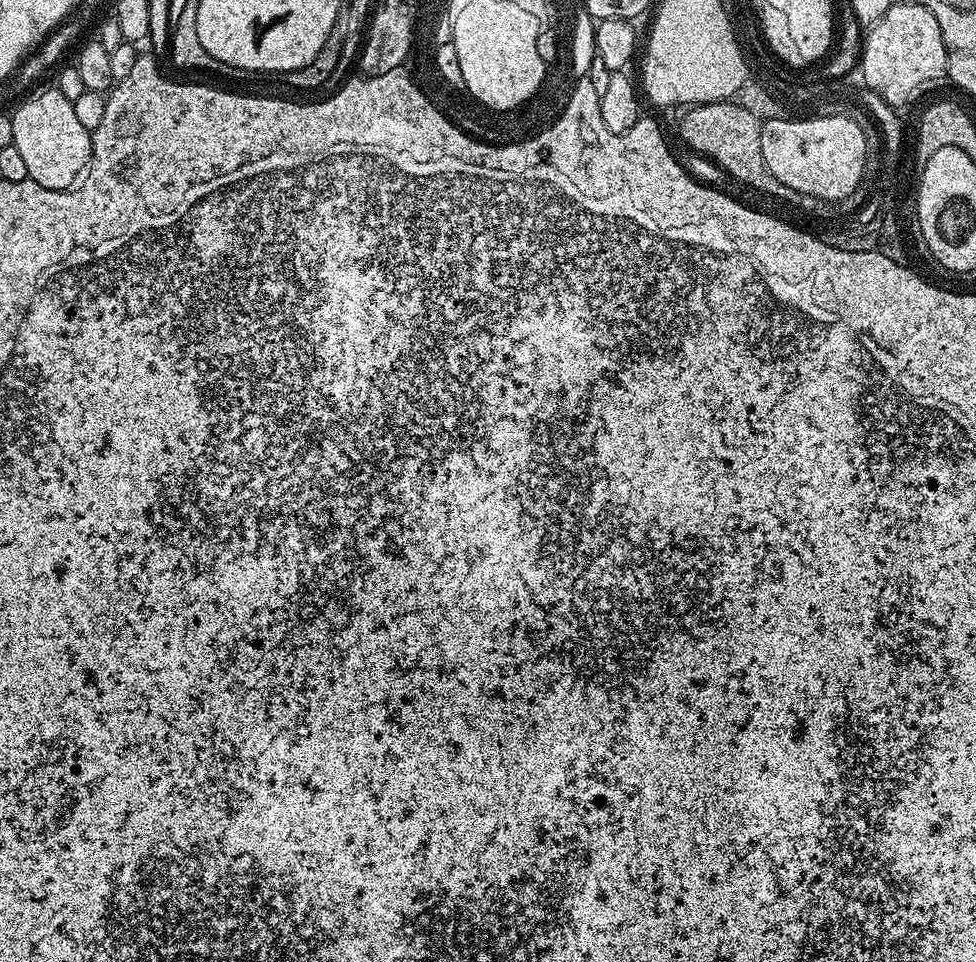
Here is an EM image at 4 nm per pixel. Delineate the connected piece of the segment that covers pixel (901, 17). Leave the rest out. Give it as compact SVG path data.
M919 2L889 3L886 14L867 29L862 40L864 80L888 104L904 104L923 84L948 75L948 51L938 18Z

